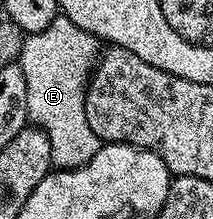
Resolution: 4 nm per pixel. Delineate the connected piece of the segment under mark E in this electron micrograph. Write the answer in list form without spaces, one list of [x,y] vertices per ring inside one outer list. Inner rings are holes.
[[[62,16],[55,18],[49,28],[26,35],[23,39],[23,51],[17,65],[25,72],[27,81],[27,117],[49,136],[51,161],[60,170],[76,170],[78,166],[85,165],[93,160],[101,145],[101,139],[93,132],[93,128],[89,128],[89,120],[85,120],[87,79],[91,77],[100,53],[100,39],[85,32],[85,28],[77,28],[73,20]]]

